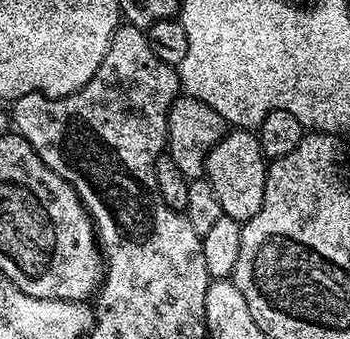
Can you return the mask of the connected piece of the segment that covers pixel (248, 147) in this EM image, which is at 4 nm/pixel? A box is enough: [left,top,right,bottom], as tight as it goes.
[204,127,268,223]

